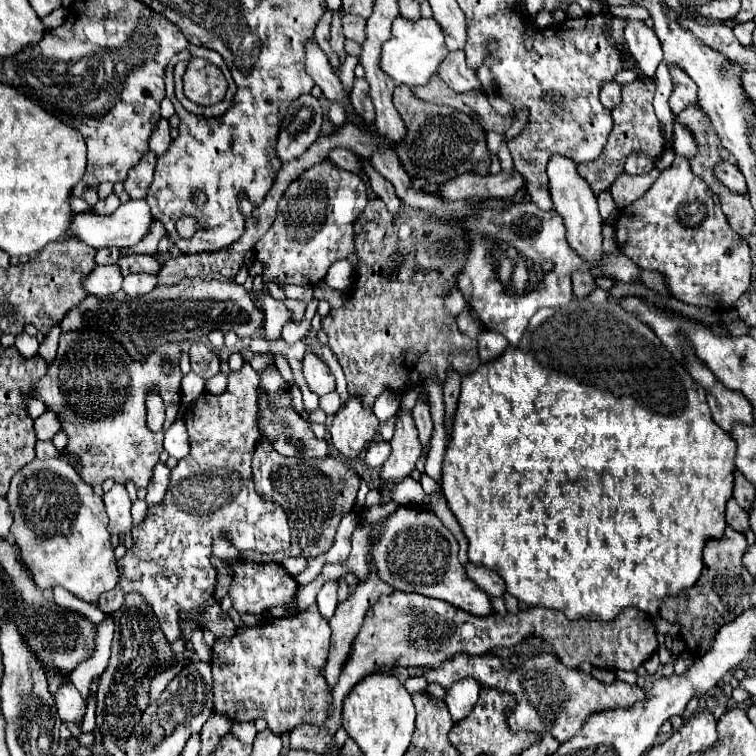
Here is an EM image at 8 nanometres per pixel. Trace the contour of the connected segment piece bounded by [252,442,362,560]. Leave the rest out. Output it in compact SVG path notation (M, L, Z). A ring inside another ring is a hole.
M260 442L254 460L252 460L252 476L256 492L262 498L278 502L290 520L292 544L288 550L272 554L274 560L284 560L290 556L318 556L328 552L334 542L334 534L340 518L352 510L356 492L362 484L360 474L350 468L350 464L338 456L326 456L322 460L316 458L286 458L280 456L268 442Z

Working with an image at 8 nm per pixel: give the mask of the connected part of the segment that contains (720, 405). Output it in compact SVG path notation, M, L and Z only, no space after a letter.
M688 362L688 374L698 382L708 394L708 406L712 410L712 418L716 424L730 432L730 426L734 422L744 422L744 424L754 424L752 418L752 406L744 398L744 394L736 394L736 390L728 390L726 386L720 386L716 378L712 378L712 372L706 370L706 366L700 366L700 362Z

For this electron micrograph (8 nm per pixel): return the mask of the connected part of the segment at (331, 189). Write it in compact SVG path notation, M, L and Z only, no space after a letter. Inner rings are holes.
M326 164L324 174L318 178L306 180L300 178L286 190L282 202L278 204L278 214L270 230L258 240L256 244L256 260L264 264L264 282L270 278L276 280L280 286L284 284L316 284L326 276L326 270L332 262L344 260L350 254L354 254L354 224L364 212L364 206L368 204L368 186L366 182L352 172L346 172L342 168L336 168L334 164Z

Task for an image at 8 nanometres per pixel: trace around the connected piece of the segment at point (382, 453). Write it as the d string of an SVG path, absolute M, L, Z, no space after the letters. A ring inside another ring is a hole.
M374 440L372 446L368 446L368 450L364 452L364 462L368 464L368 468L380 468L386 462L388 454L390 454L390 444Z

